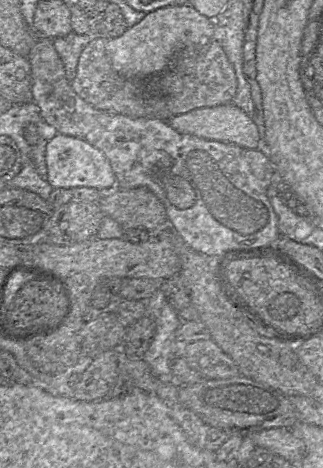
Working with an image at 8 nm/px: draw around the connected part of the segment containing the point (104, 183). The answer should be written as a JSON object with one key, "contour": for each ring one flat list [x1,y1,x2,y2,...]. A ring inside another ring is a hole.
{"contour":[[57,133,47,141,45,158,47,180,53,188,90,187,97,190,113,190,118,186,105,154,82,138]]}

